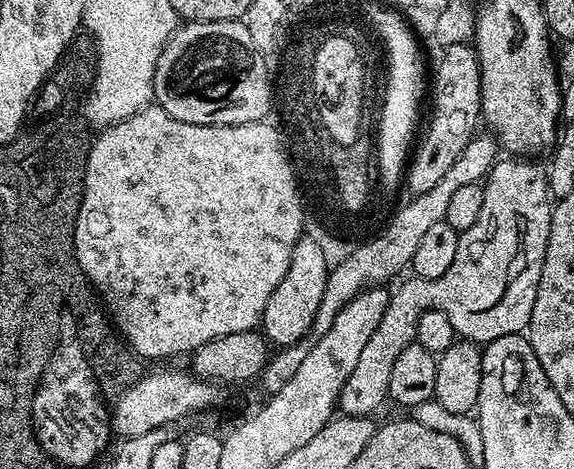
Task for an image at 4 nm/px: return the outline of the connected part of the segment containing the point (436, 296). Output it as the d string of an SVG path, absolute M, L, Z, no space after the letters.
M527 157L503 158L500 158L485 176L485 201L481 205L481 213L477 221L469 225L469 229L461 232L457 241L457 254L453 256L453 265L449 265L449 270L441 273L441 277L432 279L408 277L395 292L390 292L387 308L381 317L381 325L373 329L369 345L365 345L353 373L349 373L349 381L345 381L339 394L337 407L342 414L371 417L383 402L388 402L387 390L389 377L393 373L393 361L397 361L397 356L404 351L405 345L415 342L417 321L421 321L421 313L445 313L458 338L469 339L480 345L492 343L497 337L526 332L527 322L533 313L533 301L537 301L537 285L541 281L541 265L545 261L545 249L549 241L553 203L549 198L547 176L540 164L538 167L537 164L531 163L535 161Z

